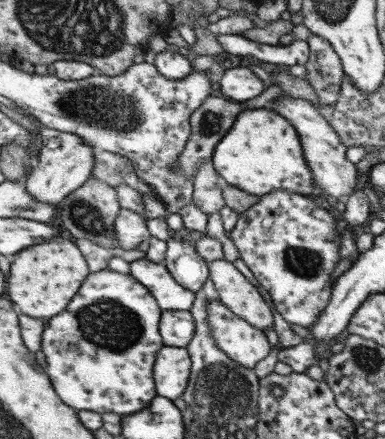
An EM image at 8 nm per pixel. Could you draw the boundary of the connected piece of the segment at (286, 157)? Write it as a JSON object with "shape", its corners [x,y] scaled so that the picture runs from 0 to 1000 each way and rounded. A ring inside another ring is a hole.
{"shape":[[[688,241],[642,248],[610,264],[608,285],[566,328],[551,364],[587,421],[623,428],[647,442],[678,446],[730,431],[797,449],[823,446],[766,294],[730,260]]]}

